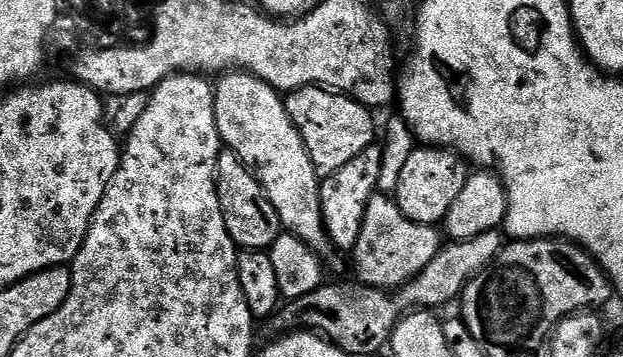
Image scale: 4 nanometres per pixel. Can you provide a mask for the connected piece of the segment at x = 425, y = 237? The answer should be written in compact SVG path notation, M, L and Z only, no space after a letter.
M374 193L373 198L365 204L363 227L359 231L355 247L351 250L353 265L361 276L358 277L360 284L371 289L400 290L401 286L419 276L443 248L442 234L437 232L432 225L408 221L403 211L399 211L392 196Z

